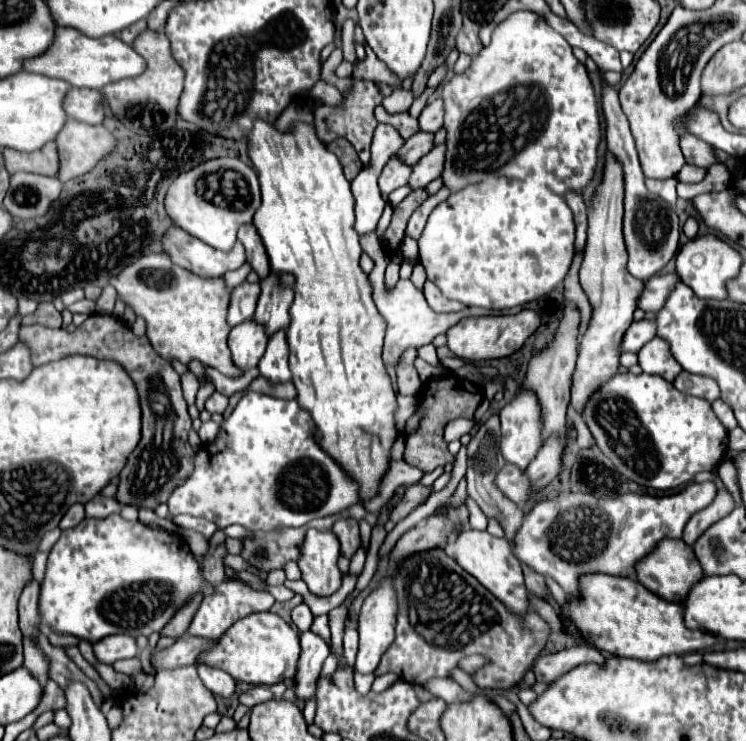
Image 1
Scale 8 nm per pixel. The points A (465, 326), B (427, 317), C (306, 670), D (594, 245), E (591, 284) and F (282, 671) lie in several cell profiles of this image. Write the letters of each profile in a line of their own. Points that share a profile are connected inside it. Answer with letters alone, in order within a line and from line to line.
A
B
C
D E
F

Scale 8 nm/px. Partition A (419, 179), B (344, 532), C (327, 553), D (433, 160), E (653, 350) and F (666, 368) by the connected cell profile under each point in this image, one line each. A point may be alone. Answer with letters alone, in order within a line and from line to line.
A D
B
C
E F

